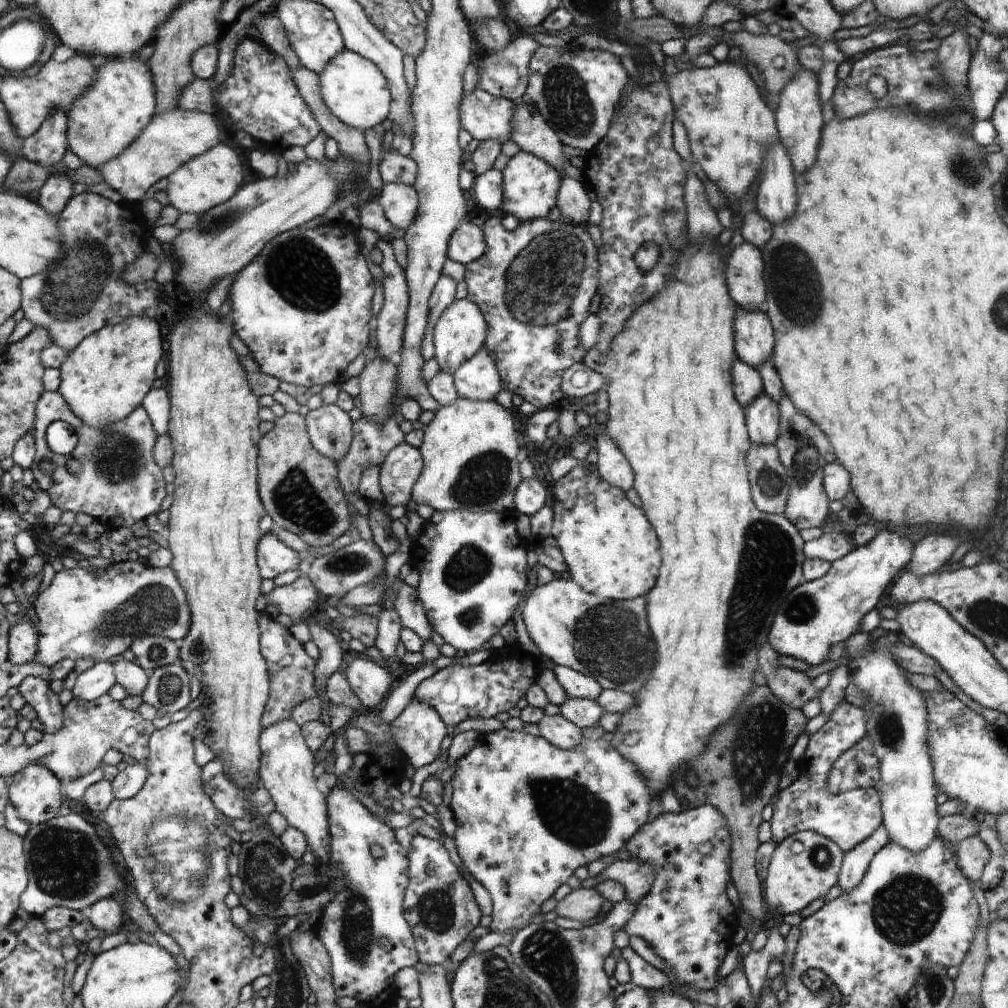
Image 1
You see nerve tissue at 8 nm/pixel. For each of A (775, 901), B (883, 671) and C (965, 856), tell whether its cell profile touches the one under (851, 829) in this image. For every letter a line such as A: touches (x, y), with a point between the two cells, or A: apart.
A: touches (813, 831)
B: touches (880, 805)
C: apart

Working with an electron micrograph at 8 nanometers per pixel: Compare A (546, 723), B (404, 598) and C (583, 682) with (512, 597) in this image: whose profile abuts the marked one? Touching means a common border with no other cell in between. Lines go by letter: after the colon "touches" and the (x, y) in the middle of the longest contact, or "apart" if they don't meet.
A: apart
B: touches (423, 608)
C: apart

